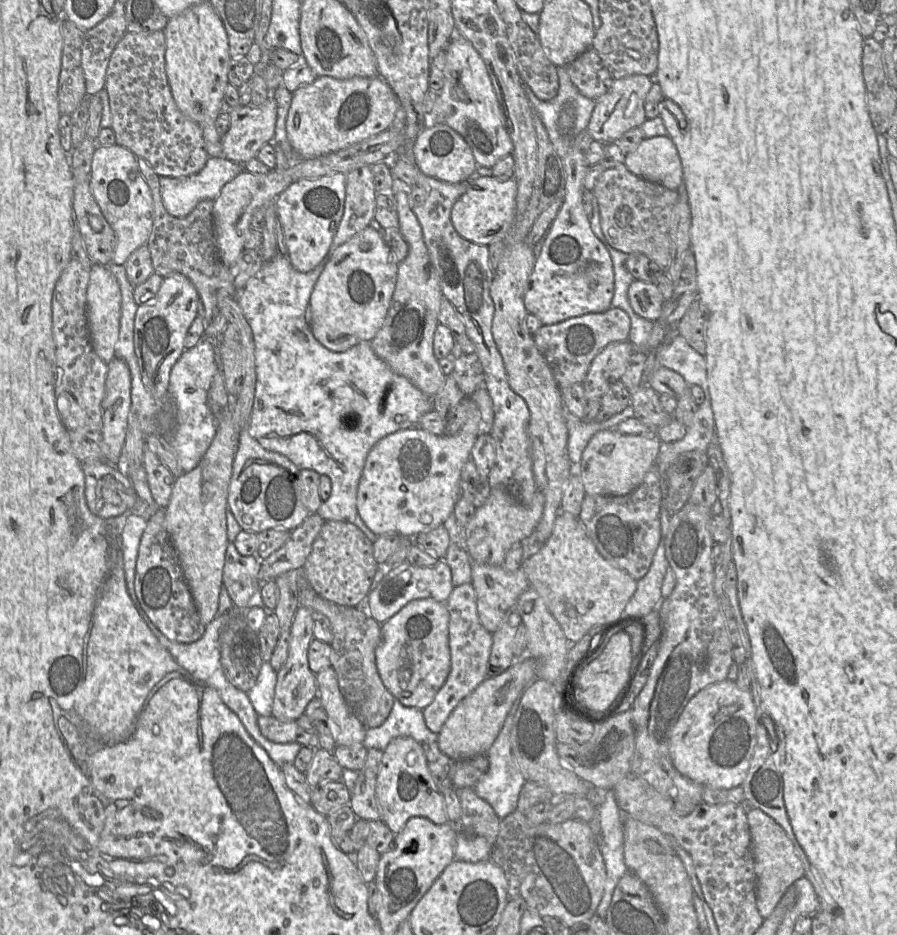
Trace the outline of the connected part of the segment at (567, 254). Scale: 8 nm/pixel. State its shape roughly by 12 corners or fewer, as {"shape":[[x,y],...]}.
{"shape":[[570,146],[566,194],[524,296],[543,325],[612,307],[614,270],[583,206]]}

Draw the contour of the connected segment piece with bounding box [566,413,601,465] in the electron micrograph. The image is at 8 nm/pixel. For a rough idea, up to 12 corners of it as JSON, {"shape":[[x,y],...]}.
{"shape":[[566,413],[568,455],[581,462],[591,438],[600,431],[597,421],[583,421]]}

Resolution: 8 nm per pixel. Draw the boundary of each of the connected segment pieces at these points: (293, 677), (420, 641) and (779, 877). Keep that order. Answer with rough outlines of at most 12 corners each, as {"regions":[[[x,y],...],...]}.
{"regions":[[[299,606],[277,672],[272,716],[300,718],[318,694],[308,648],[313,611]],[[409,602],[381,624],[376,666],[423,710],[450,672],[449,613]],[[753,808],[747,822],[756,904],[766,919],[805,876],[793,843]]]}

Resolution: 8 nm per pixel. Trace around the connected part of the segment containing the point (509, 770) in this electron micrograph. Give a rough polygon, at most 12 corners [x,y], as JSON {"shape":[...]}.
{"shape":[[517,701],[486,754],[474,787],[500,820],[516,811],[526,782],[512,754]]}

